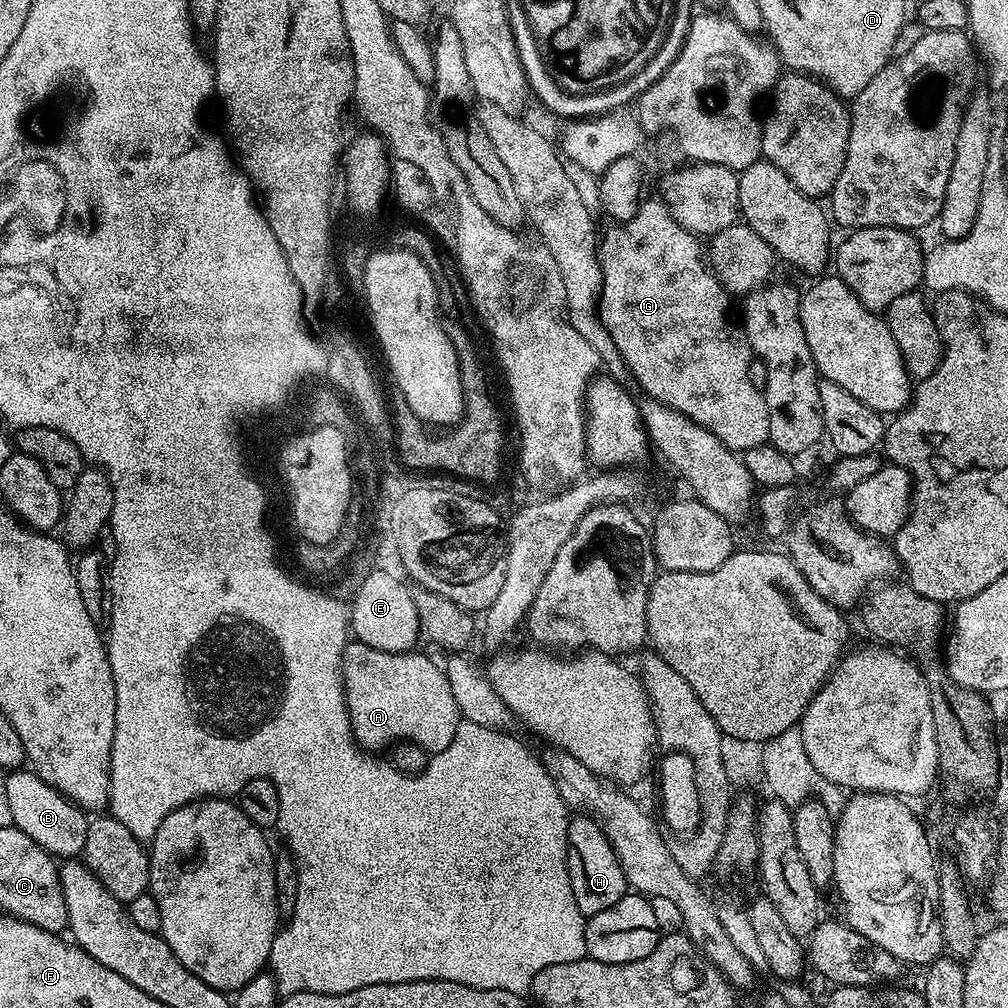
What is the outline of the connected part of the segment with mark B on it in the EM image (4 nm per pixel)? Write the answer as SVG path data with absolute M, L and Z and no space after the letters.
M24 770L13 771L10 778L6 779L6 803L10 806L10 818L14 827L22 830L22 834L34 838L34 842L38 842L38 846L42 846L42 850L46 850L53 858L79 857L86 846L89 817L86 815L85 809L81 808L79 804L72 803L58 790L44 784L39 776L25 772Z

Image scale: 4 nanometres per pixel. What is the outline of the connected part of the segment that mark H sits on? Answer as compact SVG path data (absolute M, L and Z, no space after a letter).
M584 814L573 815L568 821L568 873L576 905L586 918L598 914L598 910L606 910L606 906L614 906L629 891L622 866L606 834L595 820Z

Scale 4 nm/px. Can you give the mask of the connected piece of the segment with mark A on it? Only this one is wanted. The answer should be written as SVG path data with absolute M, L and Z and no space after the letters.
M350 642L344 647L340 677L344 683L352 736L361 749L376 754L379 748L407 742L435 754L454 742L456 728L462 719L460 707L454 702L454 690L450 690L443 667L423 656L420 650L383 652Z

